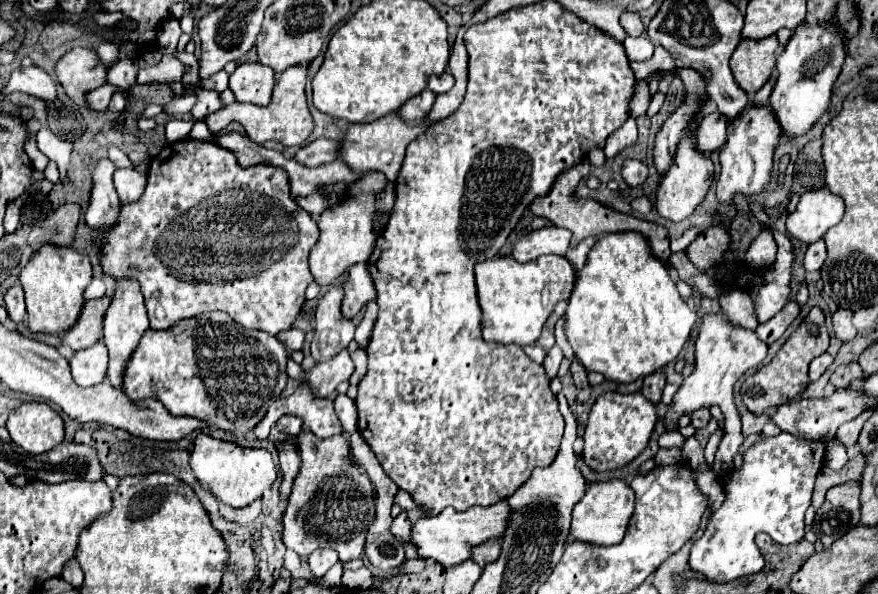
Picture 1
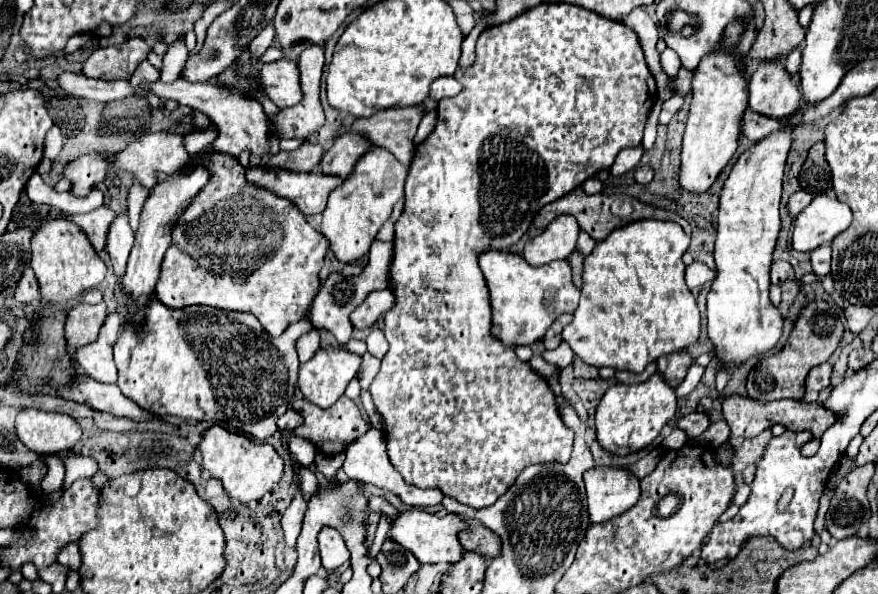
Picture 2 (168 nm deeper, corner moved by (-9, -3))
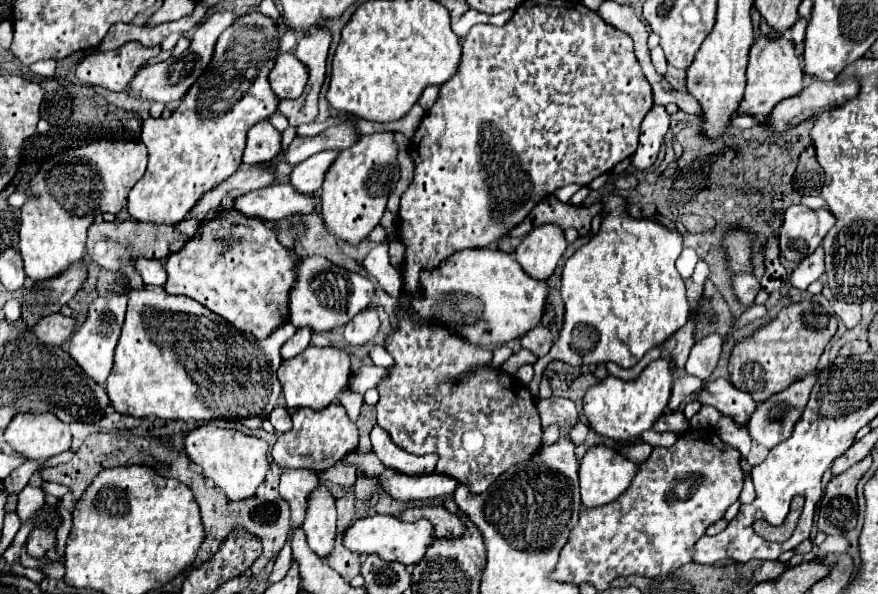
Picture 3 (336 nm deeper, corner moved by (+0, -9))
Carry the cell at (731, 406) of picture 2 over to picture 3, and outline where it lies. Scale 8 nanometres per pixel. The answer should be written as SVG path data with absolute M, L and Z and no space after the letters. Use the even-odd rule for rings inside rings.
M717 379L709 383L701 395L699 401L703 405L711 405L721 411L721 415L731 417L739 425L747 425L753 409L757 409L757 403L749 397L749 393L737 391L727 379Z

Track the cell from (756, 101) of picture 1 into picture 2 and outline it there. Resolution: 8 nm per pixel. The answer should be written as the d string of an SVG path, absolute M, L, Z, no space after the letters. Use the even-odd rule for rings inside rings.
M796 47L796 49L792 49L788 53L788 57L786 57L786 69L790 69L792 75L798 75L798 71L800 71L800 59L802 59L800 47Z

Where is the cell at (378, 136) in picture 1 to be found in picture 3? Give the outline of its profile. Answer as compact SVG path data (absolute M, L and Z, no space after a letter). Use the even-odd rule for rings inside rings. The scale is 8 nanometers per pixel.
M321 151L309 159L305 159L303 163L299 163L291 173L289 173L289 181L291 185L305 193L317 193L321 189L321 183L325 181L325 173L329 171L329 165L333 165L333 161L337 159L339 151Z

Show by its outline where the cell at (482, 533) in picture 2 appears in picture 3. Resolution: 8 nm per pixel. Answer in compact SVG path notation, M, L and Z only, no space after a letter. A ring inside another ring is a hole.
M443 505L409 507L399 517L403 521L419 521L419 519L431 521L439 539L449 539L449 537L461 535L465 531L465 523L461 521L461 517L457 517L455 513L447 511Z

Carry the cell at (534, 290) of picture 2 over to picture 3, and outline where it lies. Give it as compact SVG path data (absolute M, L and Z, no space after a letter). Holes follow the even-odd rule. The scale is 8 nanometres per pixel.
M465 249L445 259L435 271L421 273L423 299L413 301L415 313L427 323L441 321L467 341L497 349L541 323L551 287L547 281L529 277L513 255L497 249Z

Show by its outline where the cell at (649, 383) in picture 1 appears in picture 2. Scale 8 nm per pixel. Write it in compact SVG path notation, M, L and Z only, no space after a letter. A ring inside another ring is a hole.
M688 349L674 351L674 353L662 355L662 359L658 359L658 371L664 375L664 379L672 387L676 387L678 383L684 381L690 365L692 365L692 357L690 357Z

